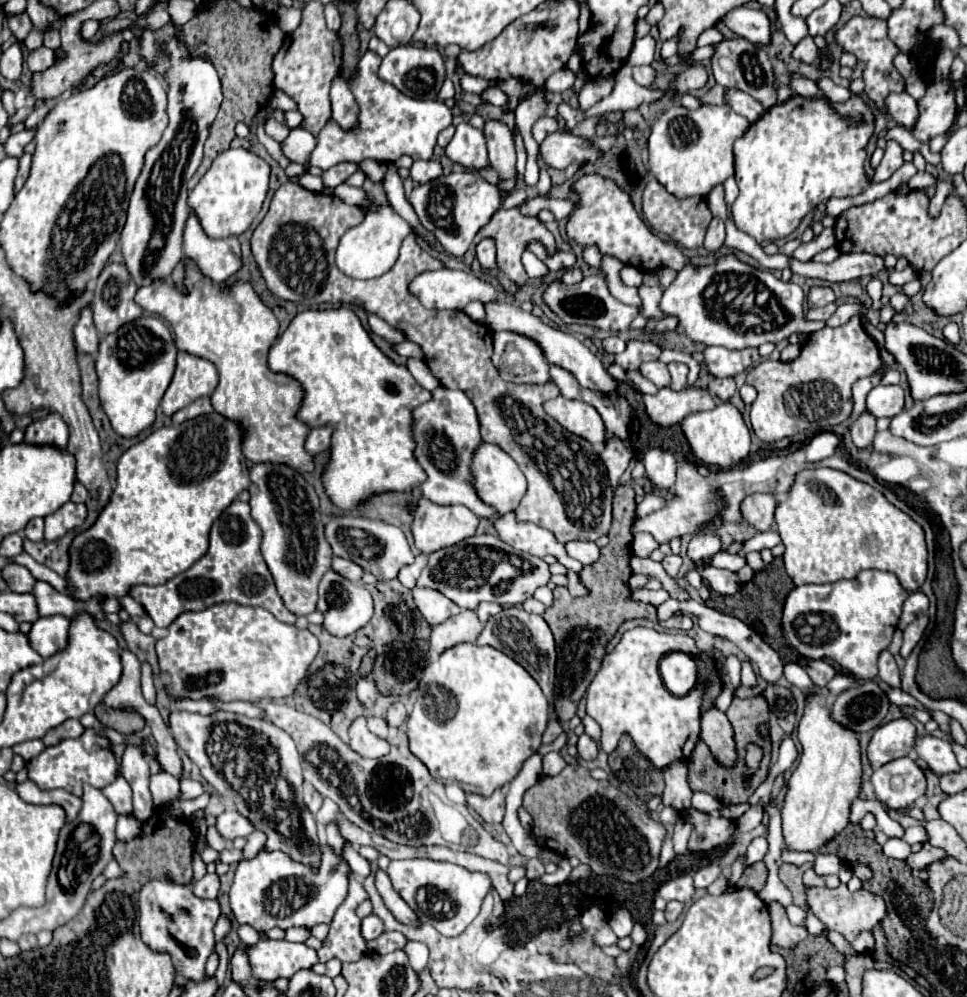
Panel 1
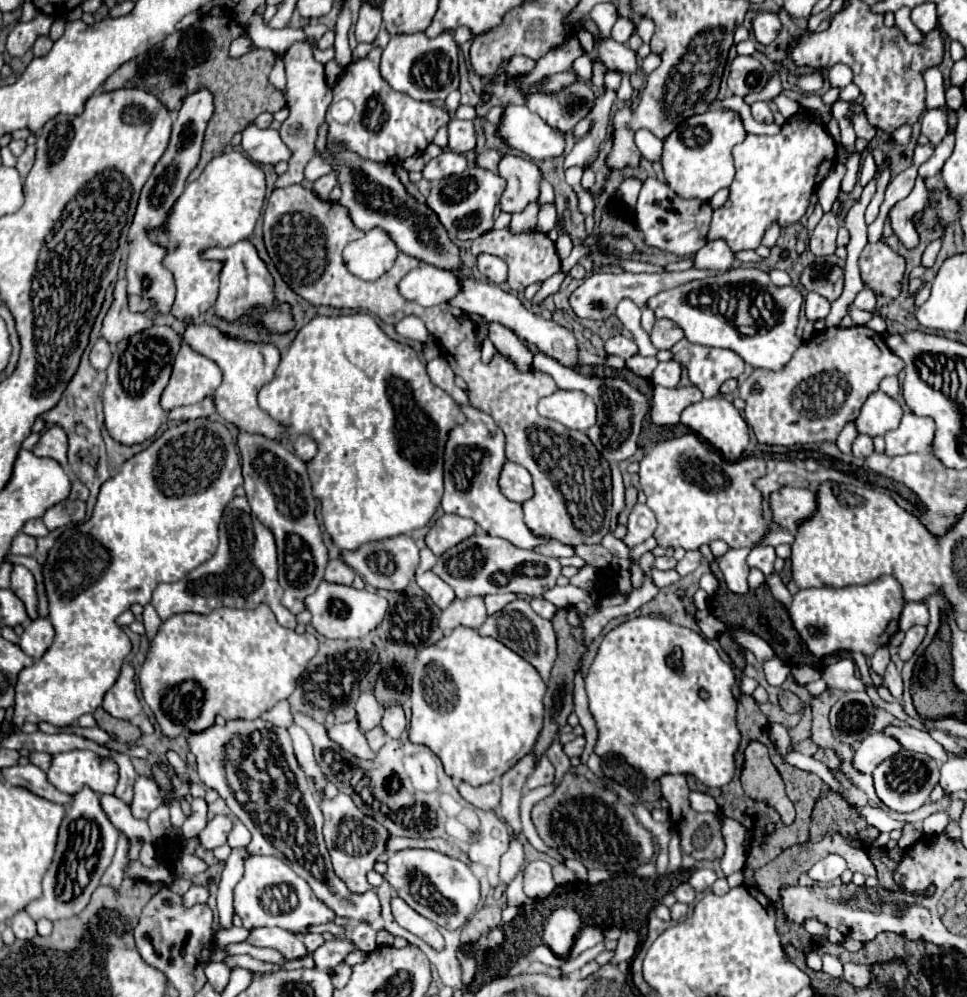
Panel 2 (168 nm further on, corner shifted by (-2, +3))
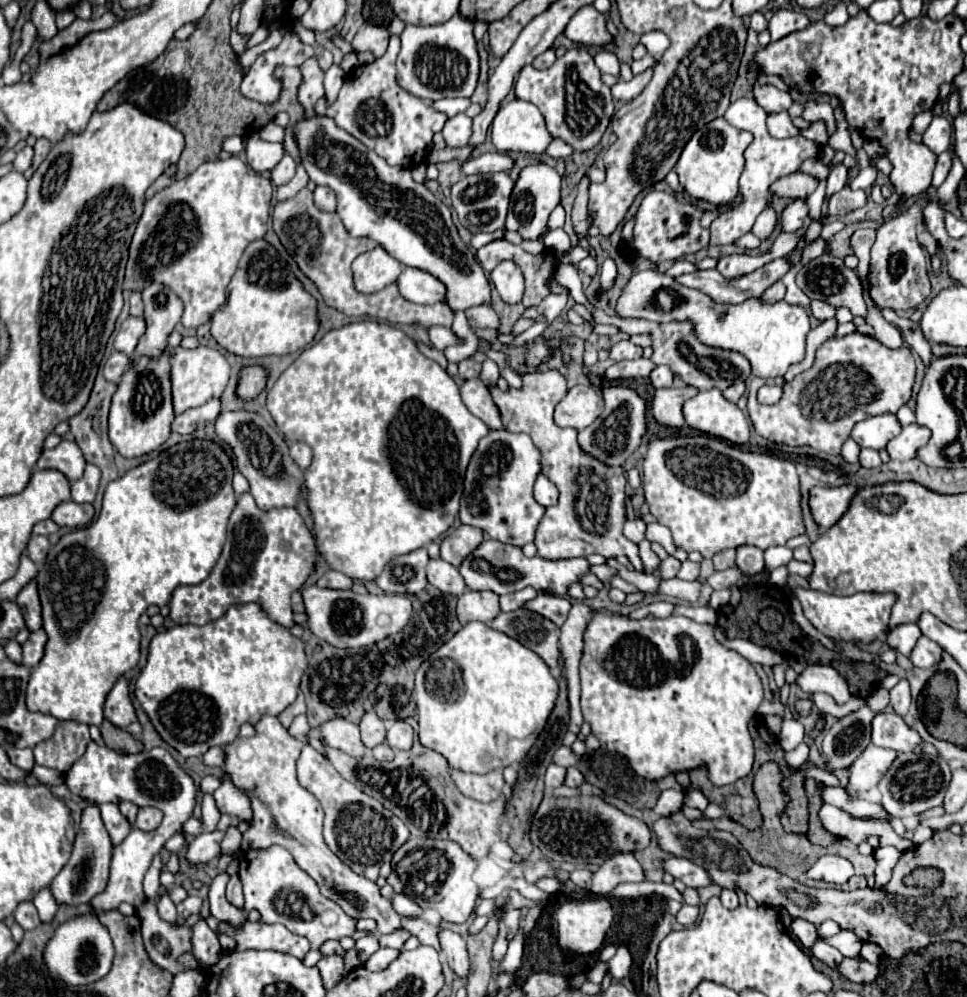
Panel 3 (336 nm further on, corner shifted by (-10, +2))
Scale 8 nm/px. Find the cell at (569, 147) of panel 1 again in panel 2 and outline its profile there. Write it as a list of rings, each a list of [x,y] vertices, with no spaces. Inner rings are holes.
[[[526,106],[504,108],[498,136],[502,136],[508,146],[524,152],[532,160],[558,158],[566,148],[566,134],[542,122],[542,118],[538,118]]]

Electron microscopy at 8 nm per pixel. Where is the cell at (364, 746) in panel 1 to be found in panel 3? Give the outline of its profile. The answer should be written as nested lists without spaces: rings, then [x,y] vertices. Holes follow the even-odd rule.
[[[332,719],[318,727],[320,739],[326,747],[340,749],[352,757],[362,757],[366,753],[366,747],[360,741],[358,725],[350,723],[348,719]]]

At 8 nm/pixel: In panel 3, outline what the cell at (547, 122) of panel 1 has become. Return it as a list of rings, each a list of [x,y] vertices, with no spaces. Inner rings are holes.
[[[582,45],[568,49],[566,55],[556,59],[554,65],[544,71],[534,69],[532,65],[522,67],[514,85],[514,93],[518,99],[534,103],[546,119],[546,129],[550,135],[554,139],[562,139],[574,151],[594,149],[614,115],[610,87],[602,83],[600,69],[594,65],[588,49]]]

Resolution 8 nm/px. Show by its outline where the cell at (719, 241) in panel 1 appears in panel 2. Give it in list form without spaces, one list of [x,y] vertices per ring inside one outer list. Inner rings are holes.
[[[722,238],[706,242],[706,246],[694,254],[694,268],[698,270],[728,270],[732,262],[732,250]]]

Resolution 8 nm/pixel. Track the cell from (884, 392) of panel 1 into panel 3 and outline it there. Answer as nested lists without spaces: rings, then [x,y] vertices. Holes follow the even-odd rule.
[[[878,415],[878,417],[868,417],[860,423],[854,425],[850,437],[860,445],[868,449],[884,449],[890,439],[894,439],[900,433],[900,423],[894,415]]]

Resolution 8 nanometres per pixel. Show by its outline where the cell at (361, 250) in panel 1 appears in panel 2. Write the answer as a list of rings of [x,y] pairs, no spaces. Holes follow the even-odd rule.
[[[372,228],[362,238],[346,244],[344,248],[344,264],[362,280],[376,280],[386,274],[398,254],[398,246],[386,230]]]

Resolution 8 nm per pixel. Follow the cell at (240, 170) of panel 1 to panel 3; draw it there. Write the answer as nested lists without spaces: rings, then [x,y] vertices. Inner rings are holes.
[[[228,157],[214,163],[202,163],[194,173],[158,191],[144,203],[142,217],[136,225],[130,257],[126,263],[124,289],[142,291],[152,281],[170,287],[184,303],[182,325],[200,327],[210,321],[212,313],[226,301],[226,287],[238,267],[242,251],[248,243],[262,239],[268,229],[272,183],[260,173],[254,173],[242,159]]]

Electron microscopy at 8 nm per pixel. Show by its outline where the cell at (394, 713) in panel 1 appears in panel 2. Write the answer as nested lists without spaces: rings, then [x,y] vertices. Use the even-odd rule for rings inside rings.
[[[390,706],[390,708],[386,708],[380,726],[384,728],[384,732],[390,738],[398,738],[404,732],[404,728],[406,728],[406,718],[404,718],[402,706]]]

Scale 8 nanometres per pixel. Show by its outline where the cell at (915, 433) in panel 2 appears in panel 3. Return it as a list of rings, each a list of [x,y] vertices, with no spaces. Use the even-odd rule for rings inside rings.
[[[908,425],[900,431],[898,437],[894,437],[886,451],[890,455],[890,459],[896,459],[896,461],[908,461],[908,459],[914,459],[916,457],[916,451],[918,447],[926,445],[930,439],[930,431],[926,427],[918,427],[918,425]]]

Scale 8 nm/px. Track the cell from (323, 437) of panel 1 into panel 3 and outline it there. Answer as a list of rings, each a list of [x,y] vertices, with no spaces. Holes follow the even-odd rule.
[[[292,443],[290,445],[290,457],[304,471],[312,461],[312,449],[306,443]]]

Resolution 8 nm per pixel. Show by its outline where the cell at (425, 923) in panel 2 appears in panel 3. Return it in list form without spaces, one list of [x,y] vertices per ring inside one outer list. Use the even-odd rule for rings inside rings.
[[[440,931],[440,945],[442,945],[442,951],[448,959],[448,965],[452,967],[452,971],[462,979],[466,981],[468,977],[468,971],[470,971],[470,959],[468,959],[468,951],[466,951],[466,939],[454,931]]]

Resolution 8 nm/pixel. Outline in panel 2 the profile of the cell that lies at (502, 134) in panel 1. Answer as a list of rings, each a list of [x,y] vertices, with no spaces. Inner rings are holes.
[[[504,154],[498,164],[498,176],[506,180],[506,190],[502,194],[502,210],[520,212],[528,202],[538,198],[538,182],[542,178],[534,162]]]

